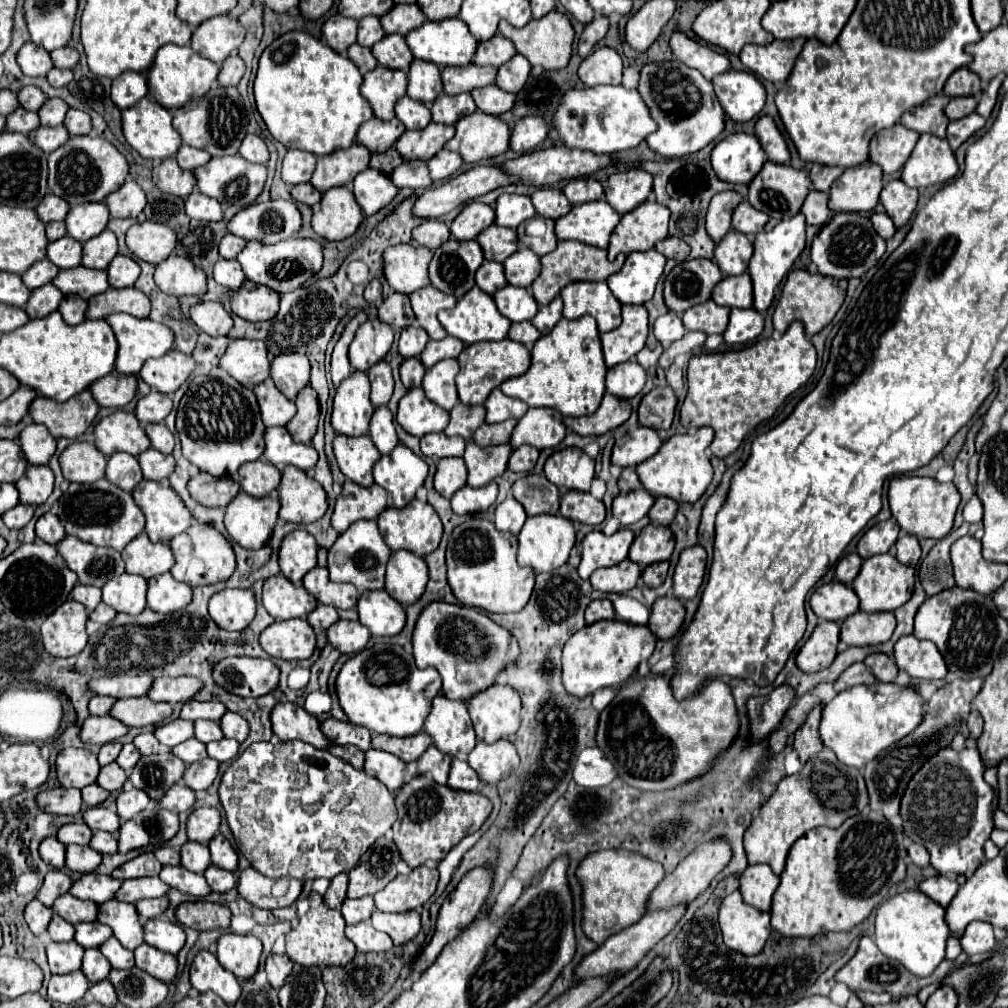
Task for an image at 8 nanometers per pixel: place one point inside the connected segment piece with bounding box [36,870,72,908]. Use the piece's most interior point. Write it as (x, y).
(55, 882)

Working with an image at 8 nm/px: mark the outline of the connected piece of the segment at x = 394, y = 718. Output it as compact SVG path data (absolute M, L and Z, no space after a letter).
M376 642L354 654L336 678L336 694L340 706L350 722L366 726L376 734L412 736L422 730L426 716L430 714L432 698L440 692L442 680L434 668L420 670L414 664L414 656L398 644Z

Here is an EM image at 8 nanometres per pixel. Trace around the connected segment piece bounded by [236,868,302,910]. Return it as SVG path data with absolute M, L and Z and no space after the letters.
M246 868L240 874L240 880L236 884L236 892L238 892L238 896L242 896L250 904L254 904L256 908L274 910L274 908L294 904L300 890L302 890L300 880L288 880L288 890L282 896L274 896L274 892L272 892L274 886L276 886L276 880L270 880L262 874L258 874L254 868Z

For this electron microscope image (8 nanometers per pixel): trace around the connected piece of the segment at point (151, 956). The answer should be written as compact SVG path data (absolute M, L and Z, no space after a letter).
M140 944L138 950L134 950L136 956L136 966L144 972L148 972L150 976L162 980L162 982L170 982L176 976L176 956L168 954L168 952L160 952L158 948L152 948L150 944Z

